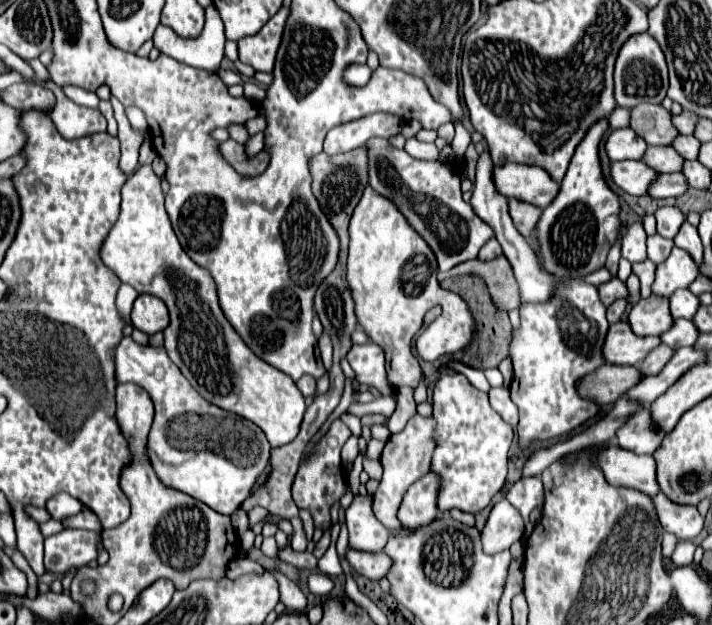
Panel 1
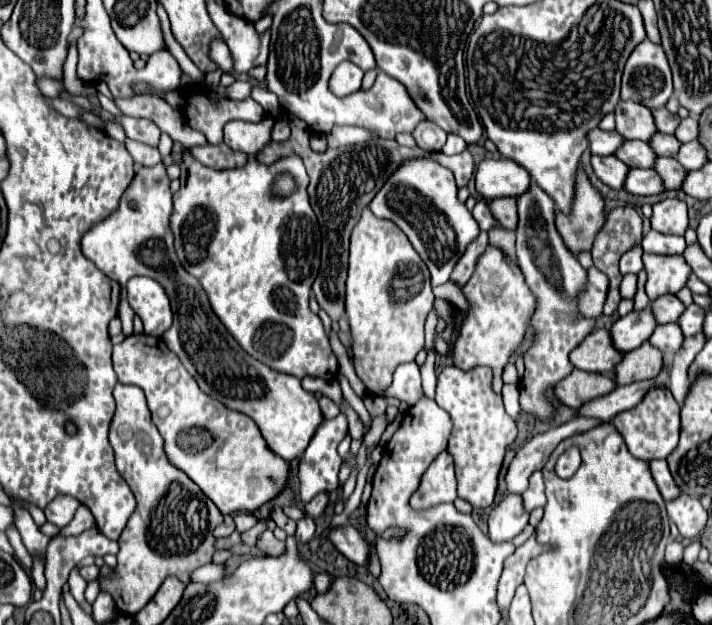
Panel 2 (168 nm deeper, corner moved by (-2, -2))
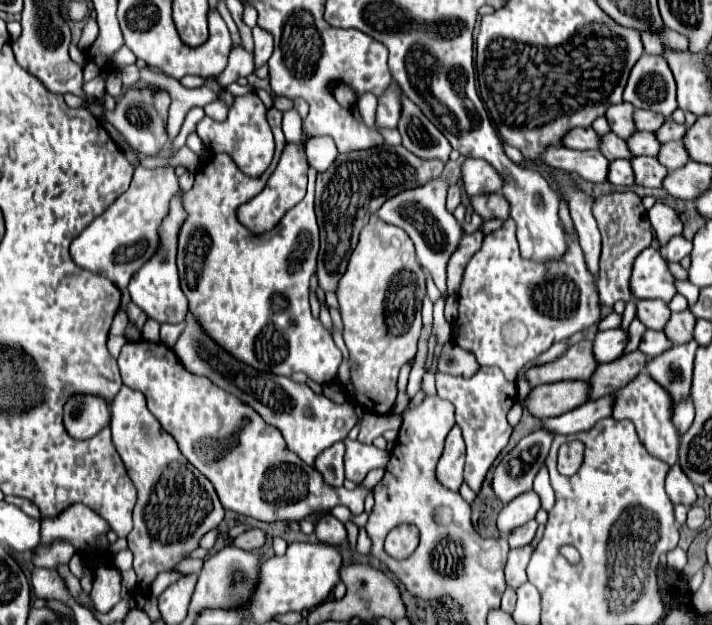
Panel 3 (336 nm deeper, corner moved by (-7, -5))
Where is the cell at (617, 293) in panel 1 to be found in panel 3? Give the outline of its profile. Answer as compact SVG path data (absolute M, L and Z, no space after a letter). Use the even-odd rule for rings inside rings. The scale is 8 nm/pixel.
M509 218L503 224L503 228L487 234L483 238L481 248L467 262L457 304L459 304L459 316L453 322L455 344L467 352L473 352L479 364L499 366L509 382L515 382L519 370L527 362L549 350L553 342L567 340L575 332L581 332L601 320L597 288L591 282L591 274L587 274L587 266L583 262L583 252L579 248L577 238L567 234L567 250L557 260L551 262L525 260L519 254L513 218Z

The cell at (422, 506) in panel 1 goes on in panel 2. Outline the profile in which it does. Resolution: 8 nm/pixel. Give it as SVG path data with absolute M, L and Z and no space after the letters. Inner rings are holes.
M446 451L434 459L428 471L422 475L420 487L410 497L410 507L414 511L426 511L440 503L452 503L456 499L456 479L454 463Z

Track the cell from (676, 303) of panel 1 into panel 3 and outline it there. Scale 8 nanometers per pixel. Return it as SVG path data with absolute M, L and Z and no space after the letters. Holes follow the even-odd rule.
M637 300L635 316L647 328L663 330L663 324L667 324L667 318L671 316L671 310L667 308L667 302L663 302L663 300Z

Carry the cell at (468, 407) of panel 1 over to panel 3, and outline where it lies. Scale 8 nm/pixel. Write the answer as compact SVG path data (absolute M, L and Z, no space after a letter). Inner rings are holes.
M495 366L481 368L475 376L451 376L437 372L437 396L449 400L455 406L455 422L463 430L463 438L467 444L467 462L465 462L465 482L473 492L479 492L487 470L499 452L507 446L511 436L511 426L507 424L507 412L517 400L517 384L507 382L503 372Z

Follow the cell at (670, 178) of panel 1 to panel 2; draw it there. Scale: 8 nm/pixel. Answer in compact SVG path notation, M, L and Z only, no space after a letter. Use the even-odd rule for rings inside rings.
M630 169L624 189L632 195L660 195L666 191L662 177L654 169L650 169L650 171Z

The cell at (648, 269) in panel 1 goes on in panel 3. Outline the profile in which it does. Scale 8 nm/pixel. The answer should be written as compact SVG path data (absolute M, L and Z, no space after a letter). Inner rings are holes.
M635 318L635 320L631 322L631 326L629 326L629 342L627 342L627 346L625 346L627 350L625 350L623 354L629 354L629 352L637 350L637 346L639 346L639 342L641 342L643 332L645 332L645 326Z

